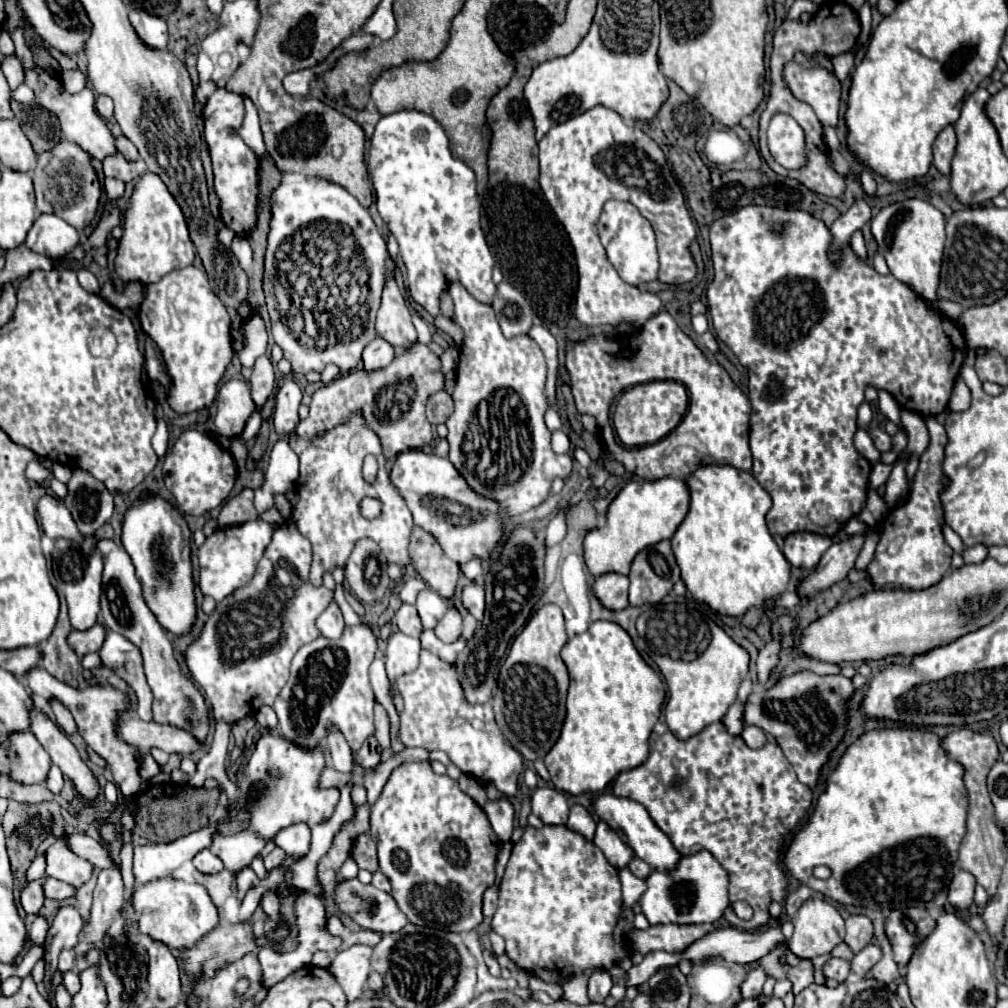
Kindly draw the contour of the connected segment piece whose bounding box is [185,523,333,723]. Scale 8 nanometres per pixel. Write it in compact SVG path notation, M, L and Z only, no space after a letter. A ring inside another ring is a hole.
M295 523L279 525L275 529L271 545L267 547L263 559L259 561L259 571L255 573L255 579L247 587L241 587L239 591L231 593L227 599L217 603L215 611L211 613L209 621L203 627L201 637L187 647L185 659L191 677L201 687L209 707L213 709L215 719L227 719L229 723L235 723L247 715L253 715L263 705L273 705L275 697L287 683L287 675L295 651L301 645L319 637L315 619L333 601L333 591L323 585L315 587L309 579L309 567L311 567L309 539L299 533Z

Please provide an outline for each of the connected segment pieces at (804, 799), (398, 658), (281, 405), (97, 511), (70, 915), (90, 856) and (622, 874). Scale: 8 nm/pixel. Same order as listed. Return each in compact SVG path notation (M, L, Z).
M713 723L687 741L677 739L669 729L663 733L653 731L647 761L635 769L619 773L611 789L619 797L641 803L681 855L693 855L699 849L707 849L723 865L723 869L729 873L729 901L747 901L755 911L749 921L741 921L733 909L727 907L725 919L729 925L745 931L757 929L769 919L769 903L785 899L787 877L781 867L779 851L785 835L801 823L811 807L813 793L797 779L795 769L785 759L779 745L767 743L761 749L749 749L741 737L729 735L723 723Z
M401 631L393 633L387 639L387 649L385 649L385 667L389 679L393 681L403 673L415 671L415 667L419 665L419 651L421 651L419 639L409 637Z
M285 379L285 383L277 391L277 405L275 405L275 415L273 415L275 431L279 435L283 435L283 437L291 435L295 425L299 423L297 409L301 405L301 397L303 397L303 393L301 393L297 381Z
M73 469L63 503L71 511L77 529L83 535L91 535L113 515L113 495L103 483L83 469Z
M61 907L59 913L55 915L49 931L47 931L47 939L45 939L45 953L43 953L43 961L45 961L45 989L51 991L53 987L53 975L57 971L57 957L65 947L75 947L79 941L79 933L83 929L83 921L77 913L75 907Z
M83 833L67 835L67 837L65 837L65 843L67 843L67 847L69 847L75 855L87 859L89 863L93 863L93 865L99 867L99 869L103 869L103 867L117 867L117 863L113 863L113 861L109 859L109 851L105 849L105 845L101 845L99 841L91 839L91 837L83 835Z
M621 869L619 871L619 879L621 879L621 891L623 891L623 903L627 907L631 907L633 903L639 901L639 895L643 895L643 891L647 887L643 887L643 879L631 875L629 869Z

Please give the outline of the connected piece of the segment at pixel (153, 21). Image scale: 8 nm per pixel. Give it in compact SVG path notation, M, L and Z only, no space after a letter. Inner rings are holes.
M133 7L129 11L129 21L133 25L133 29L137 31L137 35L143 39L143 43L147 43L149 47L155 49L165 49L167 47L167 25L163 17L151 15L145 9L137 9Z

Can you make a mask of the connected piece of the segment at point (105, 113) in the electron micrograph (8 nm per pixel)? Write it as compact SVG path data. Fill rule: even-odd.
M99 95L95 107L97 107L97 111L99 111L101 117L105 117L105 119L113 117L113 101L107 95Z

